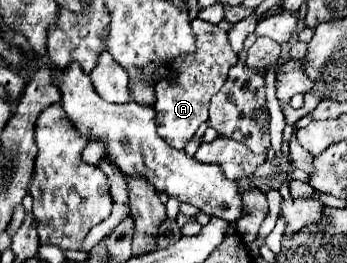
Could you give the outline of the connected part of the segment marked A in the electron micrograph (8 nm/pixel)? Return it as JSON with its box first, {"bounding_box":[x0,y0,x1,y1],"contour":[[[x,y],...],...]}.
{"bounding_box":[156,19,238,149],"contour":[[[202,19],[192,21],[192,29],[196,35],[196,51],[192,55],[176,57],[170,65],[170,77],[156,81],[156,125],[158,135],[172,145],[174,149],[184,149],[186,143],[192,139],[194,131],[208,119],[208,103],[212,95],[220,91],[228,77],[228,69],[238,61],[238,55],[230,49],[226,31],[218,25],[212,25]]]}

